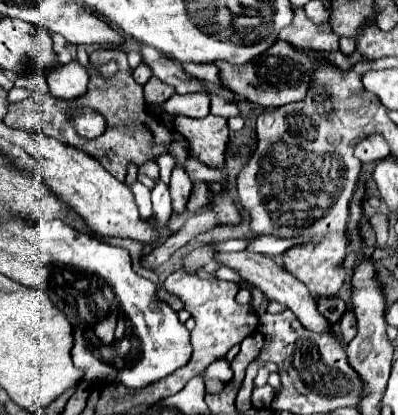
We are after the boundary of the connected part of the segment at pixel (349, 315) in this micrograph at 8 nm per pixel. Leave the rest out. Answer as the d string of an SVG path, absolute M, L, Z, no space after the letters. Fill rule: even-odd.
M347 311L341 321L339 321L339 329L341 329L341 339L343 339L343 345L349 345L351 339L353 339L353 323L355 323L355 315L353 311Z

